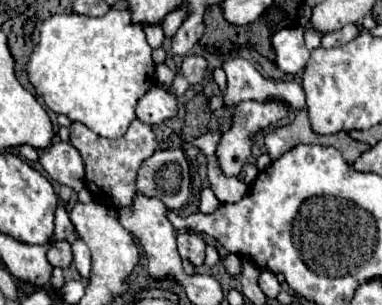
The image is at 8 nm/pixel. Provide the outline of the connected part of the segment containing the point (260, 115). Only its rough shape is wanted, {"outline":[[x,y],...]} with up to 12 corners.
{"outline":[[244,101],[222,135],[224,175],[238,175],[252,137],[288,117],[284,101]]}

